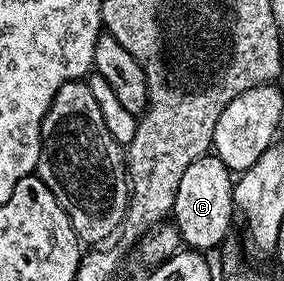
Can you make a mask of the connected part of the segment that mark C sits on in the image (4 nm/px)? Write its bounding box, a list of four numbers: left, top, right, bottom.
[170,155,234,251]

